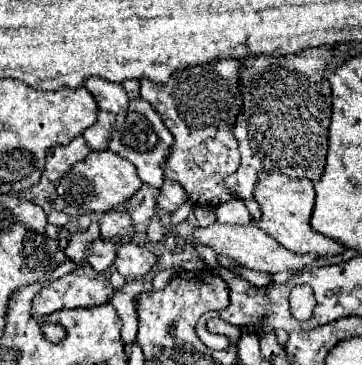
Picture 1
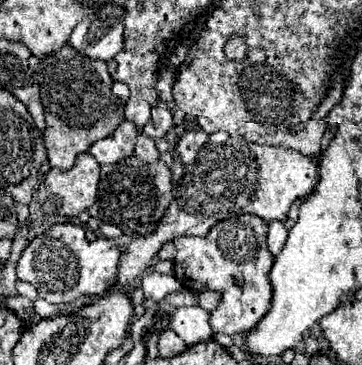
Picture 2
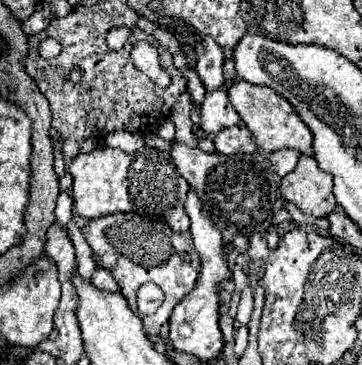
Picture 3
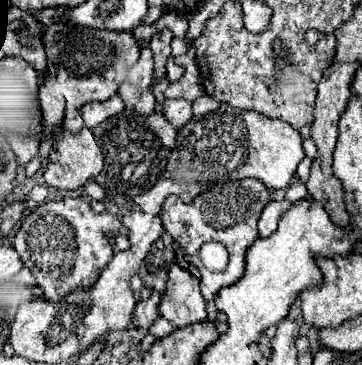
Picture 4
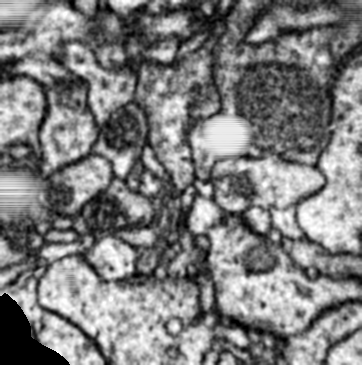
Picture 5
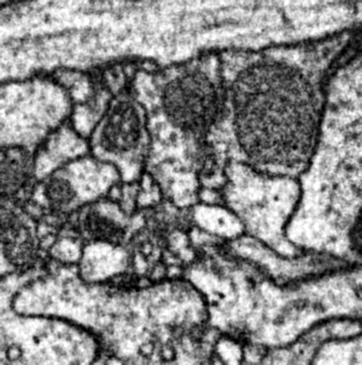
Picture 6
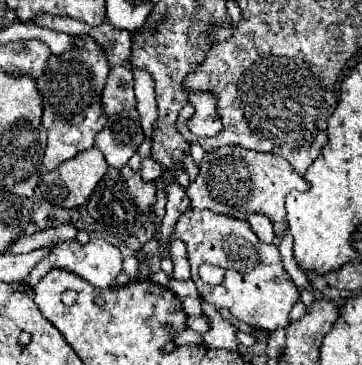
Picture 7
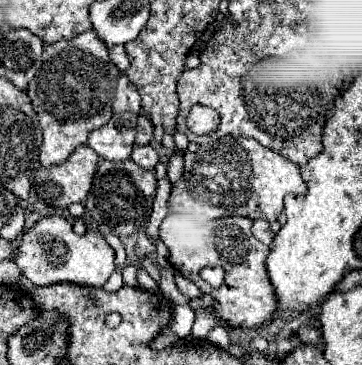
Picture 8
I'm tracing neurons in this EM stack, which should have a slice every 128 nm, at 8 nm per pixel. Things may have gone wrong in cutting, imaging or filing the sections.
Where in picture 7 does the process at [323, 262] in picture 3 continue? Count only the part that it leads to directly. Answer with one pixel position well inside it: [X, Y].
[100, 262]

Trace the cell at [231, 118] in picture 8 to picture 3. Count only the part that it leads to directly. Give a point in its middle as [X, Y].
[113, 96]

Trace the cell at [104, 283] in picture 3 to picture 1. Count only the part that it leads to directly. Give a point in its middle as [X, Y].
[232, 213]

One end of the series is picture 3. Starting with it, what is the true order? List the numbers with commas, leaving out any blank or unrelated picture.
3, 4, 2, 8, 7, 5, 6, 1

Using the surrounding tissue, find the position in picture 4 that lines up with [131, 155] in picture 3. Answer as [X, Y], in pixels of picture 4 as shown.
[237, 114]

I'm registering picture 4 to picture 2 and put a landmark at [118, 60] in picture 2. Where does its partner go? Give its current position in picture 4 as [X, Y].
[141, 26]

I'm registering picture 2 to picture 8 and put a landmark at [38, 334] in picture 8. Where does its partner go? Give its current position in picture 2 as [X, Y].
[54, 345]

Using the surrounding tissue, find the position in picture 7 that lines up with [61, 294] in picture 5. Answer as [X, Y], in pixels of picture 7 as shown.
[55, 298]

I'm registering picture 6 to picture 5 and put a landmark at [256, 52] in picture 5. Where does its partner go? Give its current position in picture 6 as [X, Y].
[250, 51]

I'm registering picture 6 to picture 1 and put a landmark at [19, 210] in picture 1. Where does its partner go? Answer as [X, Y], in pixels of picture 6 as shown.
[5, 212]

